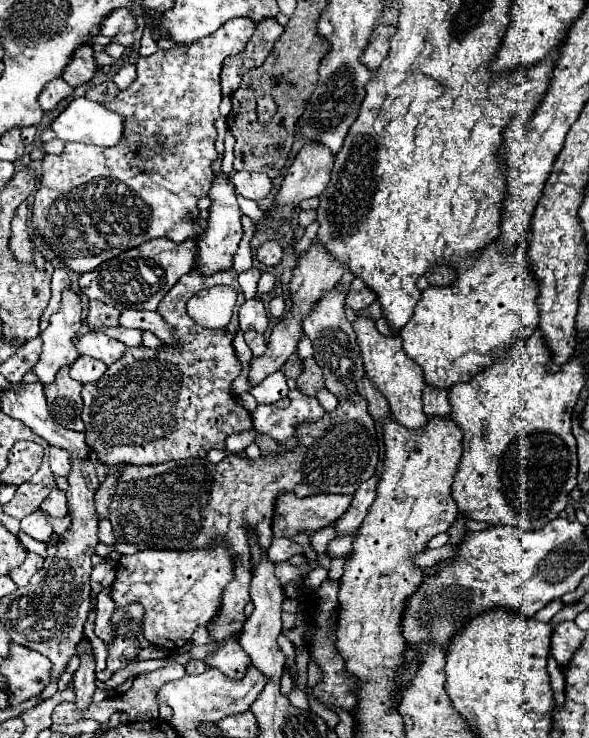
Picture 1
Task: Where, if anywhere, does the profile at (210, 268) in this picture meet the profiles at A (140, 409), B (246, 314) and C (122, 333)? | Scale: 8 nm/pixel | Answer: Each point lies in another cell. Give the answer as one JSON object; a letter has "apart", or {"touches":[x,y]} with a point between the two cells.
{"A":{"touches":[211,274]},"B":"apart","C":"apart"}

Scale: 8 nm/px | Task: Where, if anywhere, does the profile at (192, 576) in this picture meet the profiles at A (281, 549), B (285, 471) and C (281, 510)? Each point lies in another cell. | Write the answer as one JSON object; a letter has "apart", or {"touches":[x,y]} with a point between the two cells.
{"A":"apart","B":{"touches":[204,547]},"C":"apart"}

